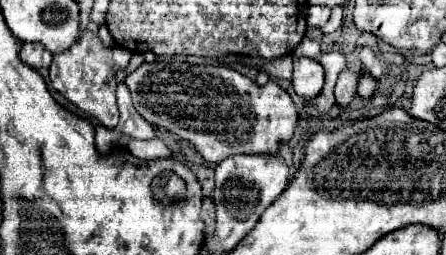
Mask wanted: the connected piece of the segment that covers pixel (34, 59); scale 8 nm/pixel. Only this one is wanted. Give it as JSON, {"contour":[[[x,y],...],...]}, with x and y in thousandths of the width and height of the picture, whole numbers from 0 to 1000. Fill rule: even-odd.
{"contour":[[[52,169],[43,224],[52,247],[61,247],[74,271],[110,263],[110,247],[119,239],[119,216],[105,192],[96,192],[87,169]]]}

